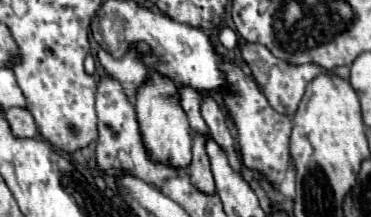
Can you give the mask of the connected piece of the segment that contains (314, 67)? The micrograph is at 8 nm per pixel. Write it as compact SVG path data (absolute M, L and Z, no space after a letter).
M244 42L240 44L240 52L242 52L242 58L244 62L250 66L252 70L252 76L254 80L258 82L262 94L268 98L270 106L280 112L280 114L286 114L286 116L294 116L296 110L298 110L298 104L304 96L304 90L306 86L318 76L318 74L336 74L344 80L348 80L350 76L350 68L348 66L338 66L338 68L332 68L332 70L326 70L318 64L290 64L288 60L282 60L282 58L276 58L266 46L262 44L252 44L252 42Z

